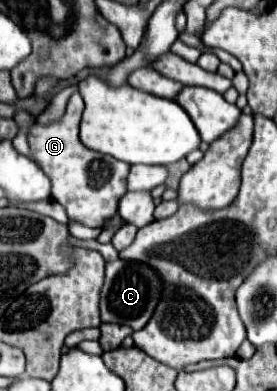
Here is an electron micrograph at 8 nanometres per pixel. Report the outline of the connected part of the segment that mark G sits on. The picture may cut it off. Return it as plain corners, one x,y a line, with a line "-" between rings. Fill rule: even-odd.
73,93
63,117
53,123
31,125
27,139
31,147
31,159
49,175
53,183
53,199
67,211
69,221
83,223
87,227
103,227
107,219
117,213
117,203
125,195
125,181
129,165
113,159
111,155
87,149
79,139
79,121
83,113
83,97

